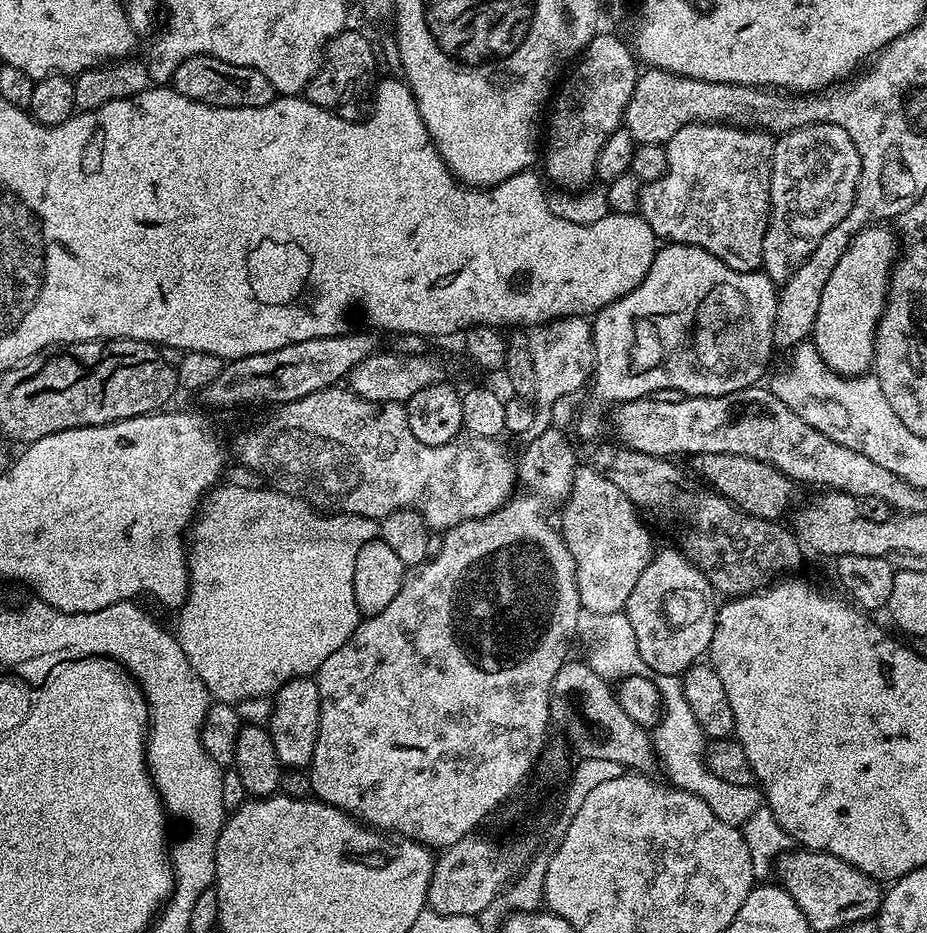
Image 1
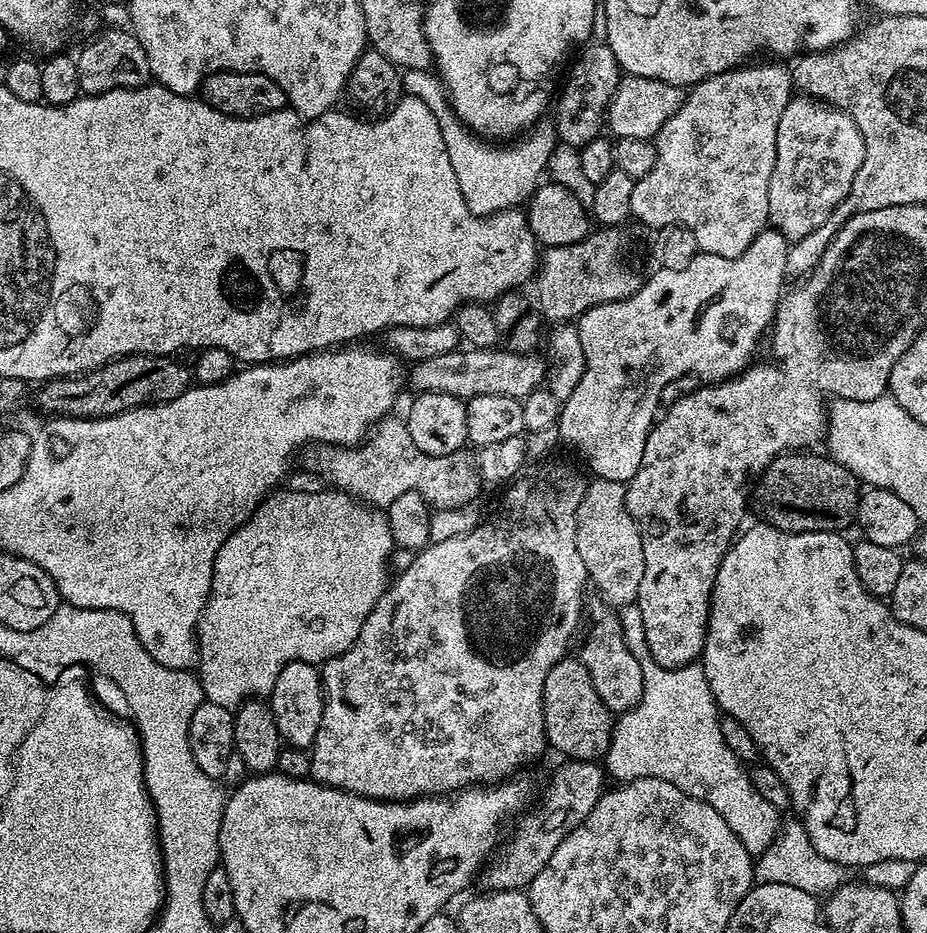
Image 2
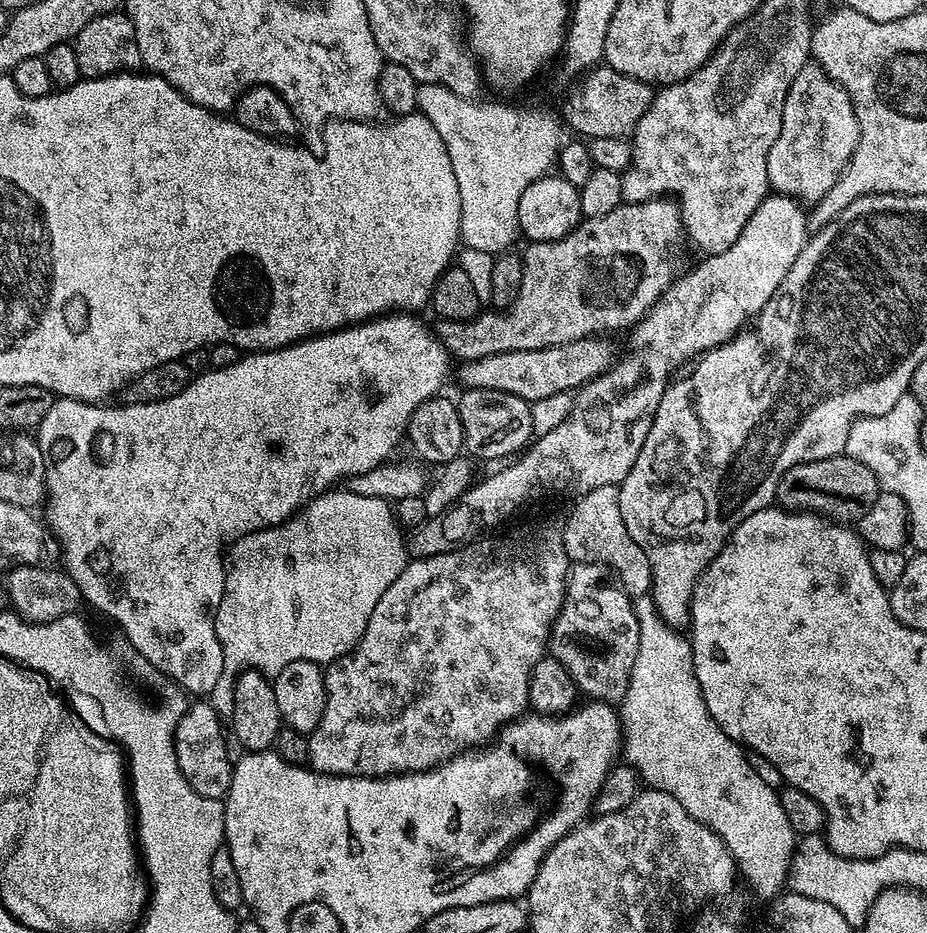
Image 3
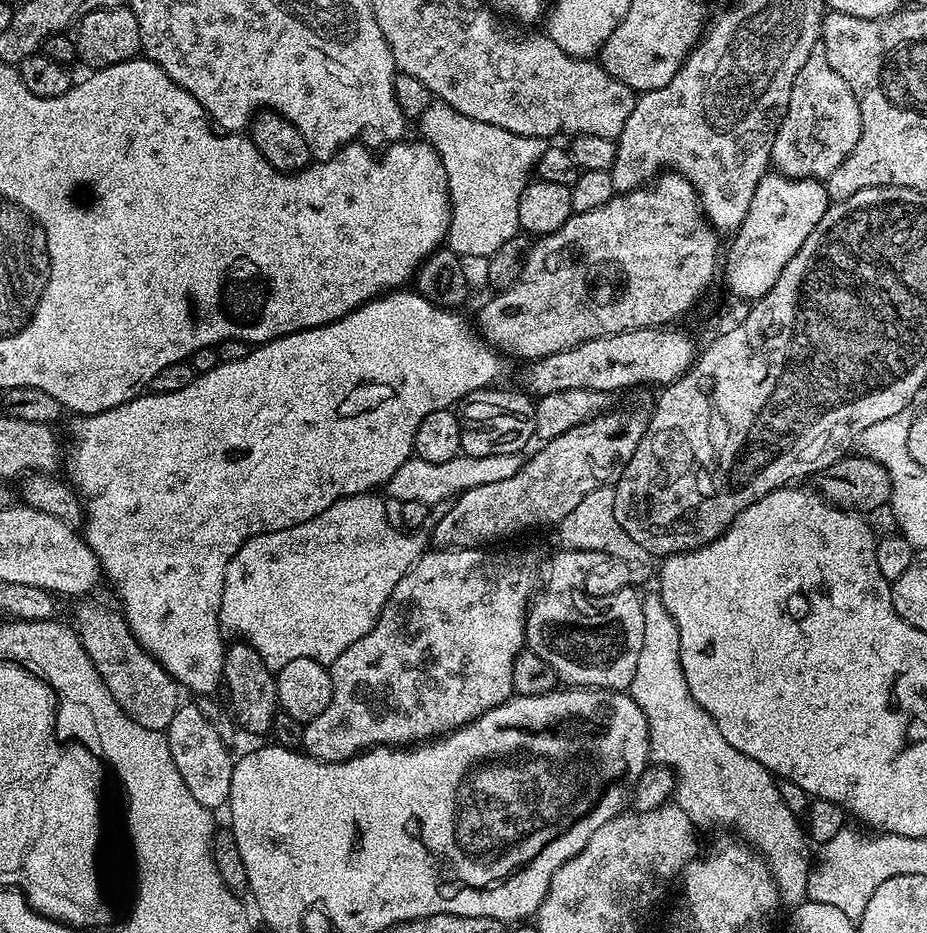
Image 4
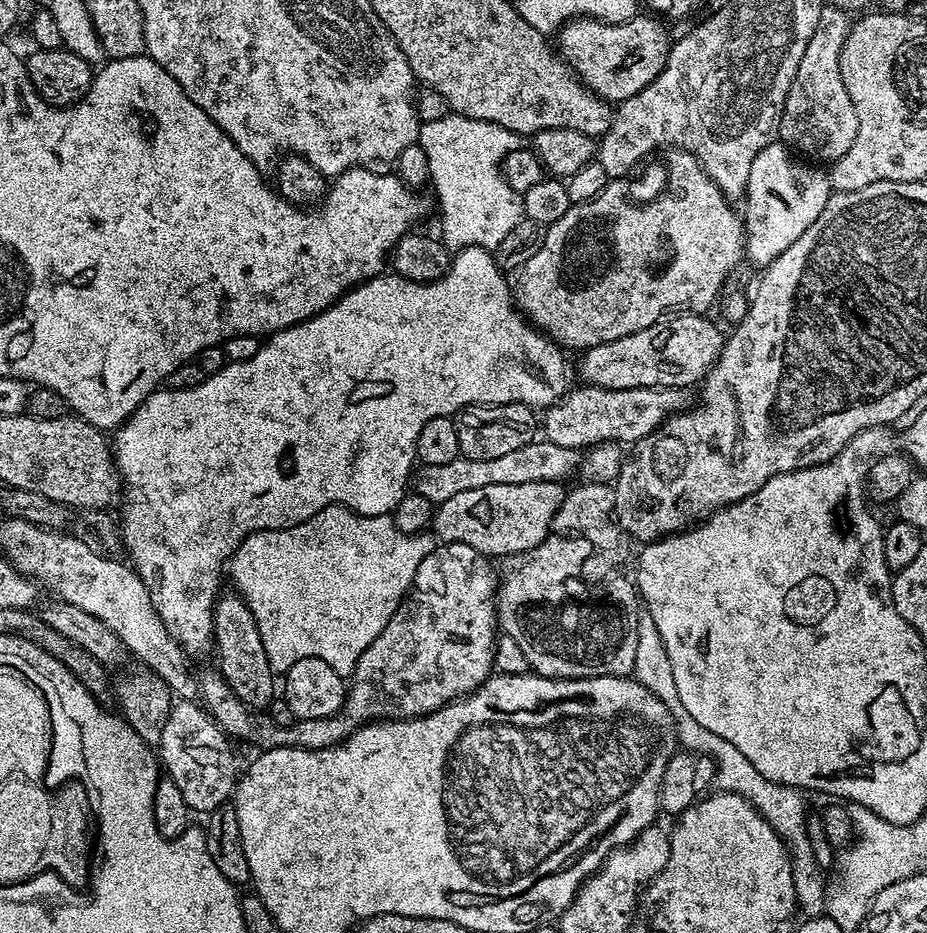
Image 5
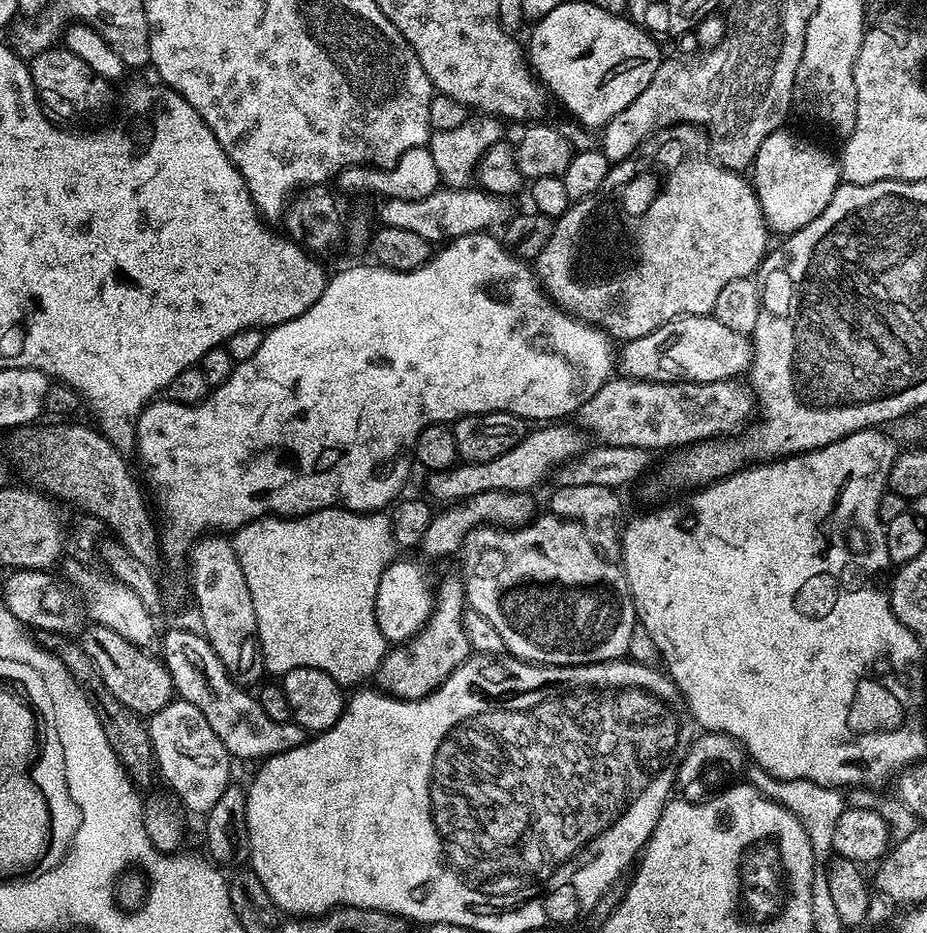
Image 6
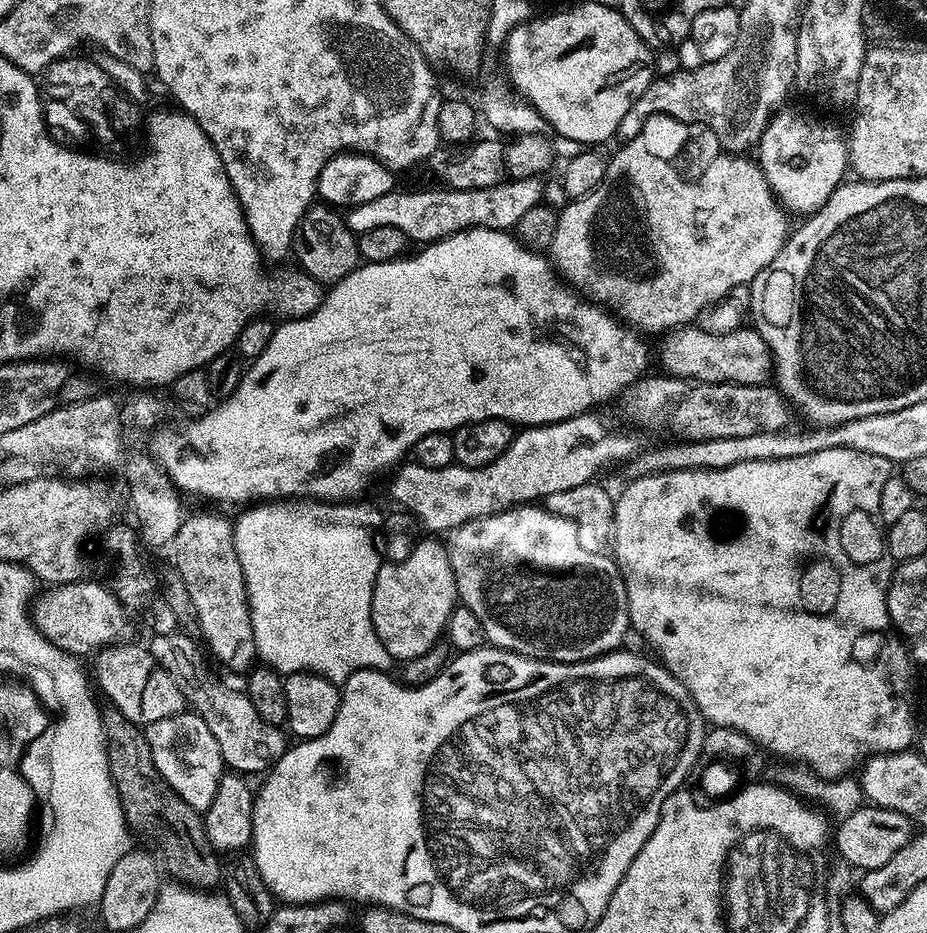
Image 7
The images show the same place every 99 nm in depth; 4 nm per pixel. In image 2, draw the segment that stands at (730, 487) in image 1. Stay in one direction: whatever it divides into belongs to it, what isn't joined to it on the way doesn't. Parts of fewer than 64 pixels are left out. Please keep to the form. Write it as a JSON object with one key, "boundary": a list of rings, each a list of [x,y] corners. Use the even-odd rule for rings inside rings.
{"boundary":[[[785,454],[776,457],[754,484],[754,508],[760,511],[759,519],[783,532],[839,532],[843,533],[857,523],[858,510],[862,495],[861,481],[846,466],[827,455]]]}

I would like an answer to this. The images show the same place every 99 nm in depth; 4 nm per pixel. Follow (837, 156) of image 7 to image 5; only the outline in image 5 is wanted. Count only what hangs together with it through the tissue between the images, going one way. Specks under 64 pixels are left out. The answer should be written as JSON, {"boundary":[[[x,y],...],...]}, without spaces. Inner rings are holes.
{"boundary":[[[773,142],[761,150],[758,158],[754,158],[754,166],[750,166],[750,178],[742,197],[744,250],[747,263],[766,266],[770,262],[774,262],[774,258],[778,258],[778,254],[782,254],[782,250],[790,250],[790,246],[794,246],[794,242],[798,242],[798,238],[802,234],[806,234],[806,230],[810,230],[810,226],[816,221],[818,214],[822,214],[822,210],[826,210],[826,202],[834,194],[832,181],[825,169],[823,172],[820,168],[799,164],[795,158],[797,159],[793,149],[789,148],[787,144]]]}

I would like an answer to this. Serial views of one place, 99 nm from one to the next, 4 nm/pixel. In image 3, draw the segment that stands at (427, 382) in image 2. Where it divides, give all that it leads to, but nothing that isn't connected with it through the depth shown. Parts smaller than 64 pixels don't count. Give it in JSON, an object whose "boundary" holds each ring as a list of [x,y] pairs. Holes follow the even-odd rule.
{"boundary":[[[603,339],[575,340],[569,344],[550,346],[542,350],[516,350],[463,361],[459,365],[459,387],[464,390],[502,390],[529,402],[546,398],[549,394],[575,393],[591,380],[597,380],[614,363],[611,346],[603,344],[600,340]]]}

